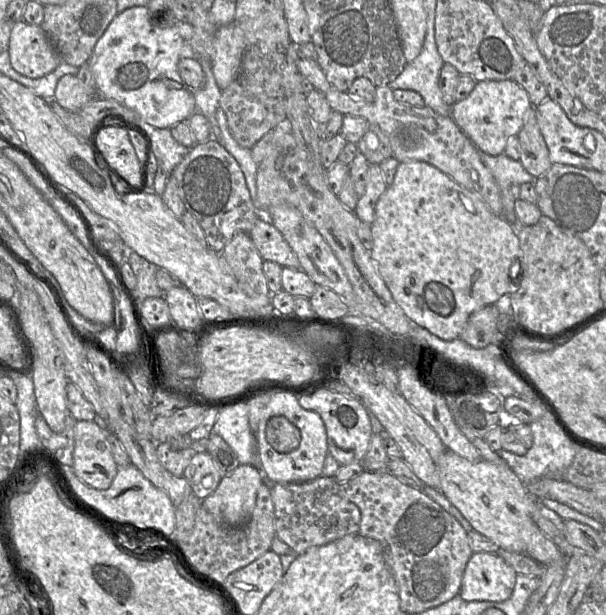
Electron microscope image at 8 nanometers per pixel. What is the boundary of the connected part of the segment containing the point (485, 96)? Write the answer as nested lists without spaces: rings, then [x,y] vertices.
[[[513,80],[480,81],[467,98],[451,106],[450,117],[479,151],[496,156],[504,152],[508,138],[520,132],[530,107],[527,92]]]

